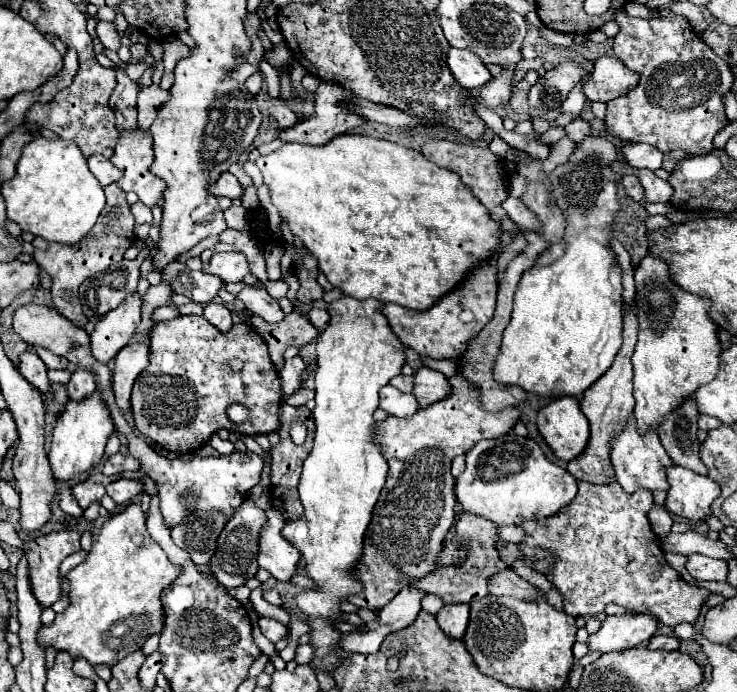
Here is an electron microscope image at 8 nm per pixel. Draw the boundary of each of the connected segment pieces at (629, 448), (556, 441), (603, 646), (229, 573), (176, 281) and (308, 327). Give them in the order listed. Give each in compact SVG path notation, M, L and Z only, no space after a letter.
M629 416L625 428L621 430L621 434L617 434L611 440L611 464L615 468L617 474L617 482L625 488L625 492L635 492L639 488L647 488L647 490L669 490L667 484L667 476L665 476L665 468L671 466L671 458L665 452L663 444L659 442L657 430L647 430L645 434L637 432L635 426L635 418Z
M561 396L543 406L537 414L537 426L555 456L565 462L579 456L587 446L589 422L573 396Z
M649 614L607 616L597 634L591 634L589 652L623 652L649 640L657 630L657 620Z
M247 498L233 514L233 520L229 520L217 540L217 552L211 558L211 572L217 576L217 580L225 588L237 588L243 586L249 578L255 578L259 564L257 564L257 552L259 552L259 532L265 526L267 516L265 510L261 510L251 498Z
M173 262L165 266L161 274L163 274L163 280L171 284L173 292L185 294L193 302L199 302L199 304L209 304L217 296L219 288L223 286L219 276L205 274L205 272L193 272L181 262Z
M299 312L287 314L281 324L269 324L259 316L251 316L251 324L269 344L269 354L277 368L281 368L287 346L305 346L319 336L319 330L309 322L307 316Z

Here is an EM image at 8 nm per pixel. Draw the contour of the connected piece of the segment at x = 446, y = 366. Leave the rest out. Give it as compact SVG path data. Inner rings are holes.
M421 356L421 362L423 362L425 366L429 366L429 368L439 370L439 372L445 374L447 378L455 376L455 372L457 372L457 362L455 362L455 360L433 360L433 358L427 358L427 356Z

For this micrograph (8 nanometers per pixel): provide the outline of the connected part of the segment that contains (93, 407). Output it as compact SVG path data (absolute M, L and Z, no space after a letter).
M99 392L91 394L89 398L81 402L69 400L69 404L65 406L65 412L59 416L53 430L53 440L51 440L51 450L49 450L49 464L53 470L53 478L59 482L83 478L81 474L89 472L103 460L107 436L113 430L115 428L109 418L109 410L105 408Z

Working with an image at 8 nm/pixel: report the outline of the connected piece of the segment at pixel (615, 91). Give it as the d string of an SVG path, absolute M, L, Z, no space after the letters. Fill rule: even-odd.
M601 56L595 60L595 68L587 82L583 84L583 94L587 100L609 102L629 92L629 88L637 86L637 72L625 68L619 58Z

